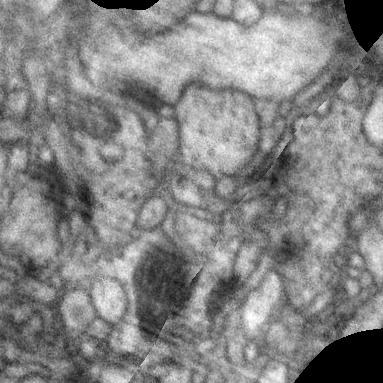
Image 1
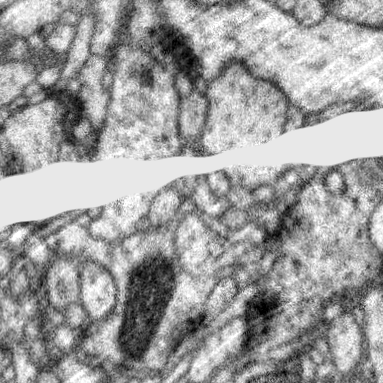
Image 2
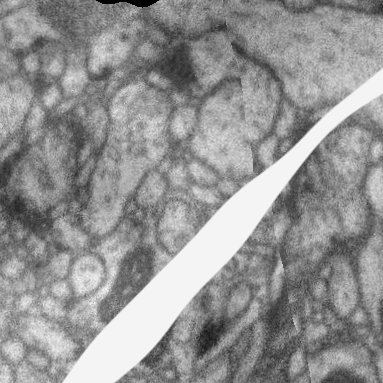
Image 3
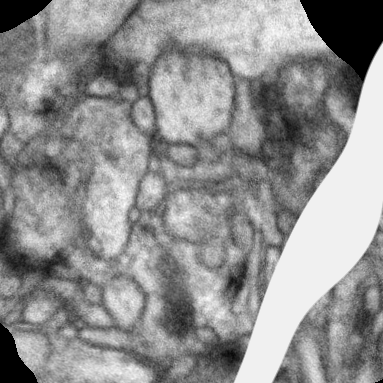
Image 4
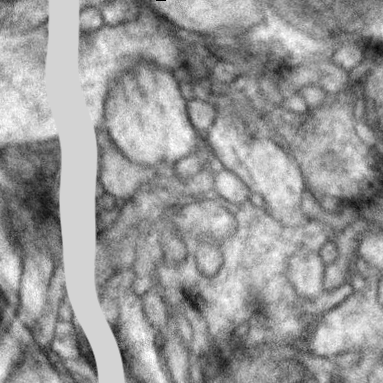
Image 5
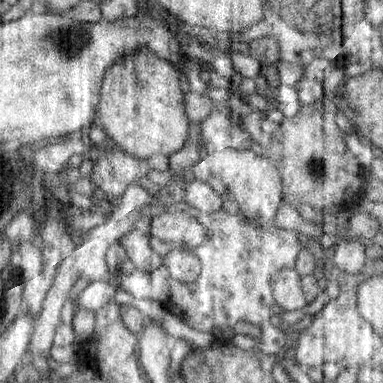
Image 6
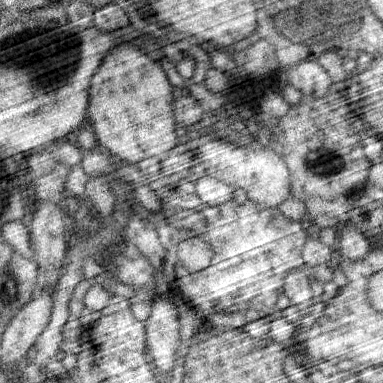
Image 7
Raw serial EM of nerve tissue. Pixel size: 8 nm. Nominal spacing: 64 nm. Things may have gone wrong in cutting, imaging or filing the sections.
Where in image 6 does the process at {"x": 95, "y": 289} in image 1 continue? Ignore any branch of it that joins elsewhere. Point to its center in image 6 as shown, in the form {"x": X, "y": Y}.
{"x": 284, "y": 285}

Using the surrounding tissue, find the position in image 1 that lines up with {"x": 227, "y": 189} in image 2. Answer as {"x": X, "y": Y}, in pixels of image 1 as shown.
{"x": 211, "y": 181}

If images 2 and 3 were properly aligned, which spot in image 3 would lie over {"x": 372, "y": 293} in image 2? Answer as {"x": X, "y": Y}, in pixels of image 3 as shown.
{"x": 369, "y": 252}

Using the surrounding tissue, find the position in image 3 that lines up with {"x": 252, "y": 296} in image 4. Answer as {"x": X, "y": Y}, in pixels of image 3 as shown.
{"x": 224, "y": 355}

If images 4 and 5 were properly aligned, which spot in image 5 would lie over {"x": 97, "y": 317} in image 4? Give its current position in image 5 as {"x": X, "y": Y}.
{"x": 333, "y": 277}

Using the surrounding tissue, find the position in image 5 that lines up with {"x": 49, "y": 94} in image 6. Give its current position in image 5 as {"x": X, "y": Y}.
{"x": 21, "y": 104}

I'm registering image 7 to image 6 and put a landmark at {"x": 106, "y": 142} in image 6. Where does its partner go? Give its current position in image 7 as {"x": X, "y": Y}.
{"x": 97, "y": 149}

